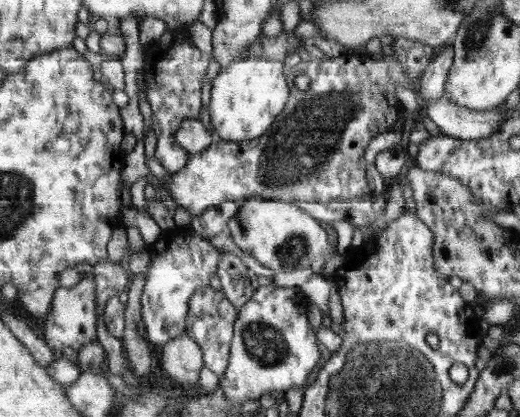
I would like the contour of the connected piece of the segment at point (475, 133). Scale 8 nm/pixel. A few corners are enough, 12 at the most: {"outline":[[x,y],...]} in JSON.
{"outline":[[446,95],[418,97],[442,135],[478,141],[496,131],[496,109],[472,111]]}

